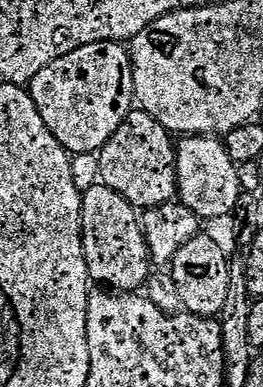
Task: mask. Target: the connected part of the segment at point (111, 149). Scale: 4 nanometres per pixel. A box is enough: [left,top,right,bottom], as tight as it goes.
[100,108,178,210]

